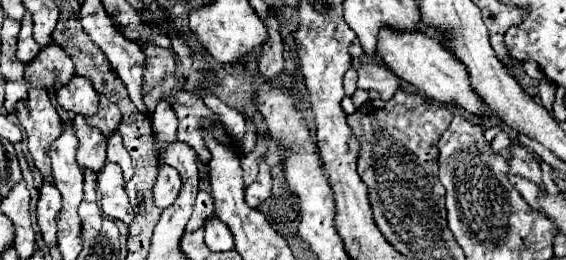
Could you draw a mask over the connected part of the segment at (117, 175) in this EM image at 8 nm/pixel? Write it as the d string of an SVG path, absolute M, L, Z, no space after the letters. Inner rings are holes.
M105 164L105 172L97 176L97 190L101 192L103 214L129 226L135 214L131 212L131 204L125 194L125 182L121 180L121 168L117 168L117 164Z

